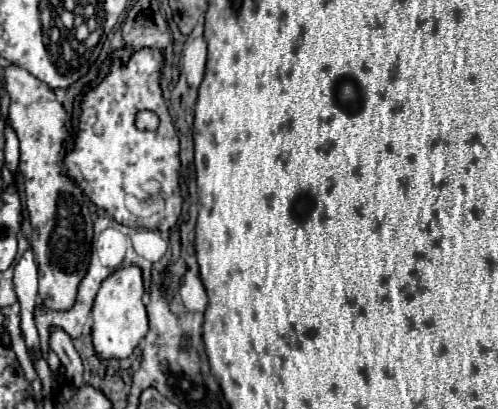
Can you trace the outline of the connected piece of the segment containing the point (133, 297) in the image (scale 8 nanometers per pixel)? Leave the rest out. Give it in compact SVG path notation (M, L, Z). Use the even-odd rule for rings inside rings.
M136 266L120 268L102 282L92 306L92 344L100 358L128 358L148 332L146 306L142 304L142 272Z

